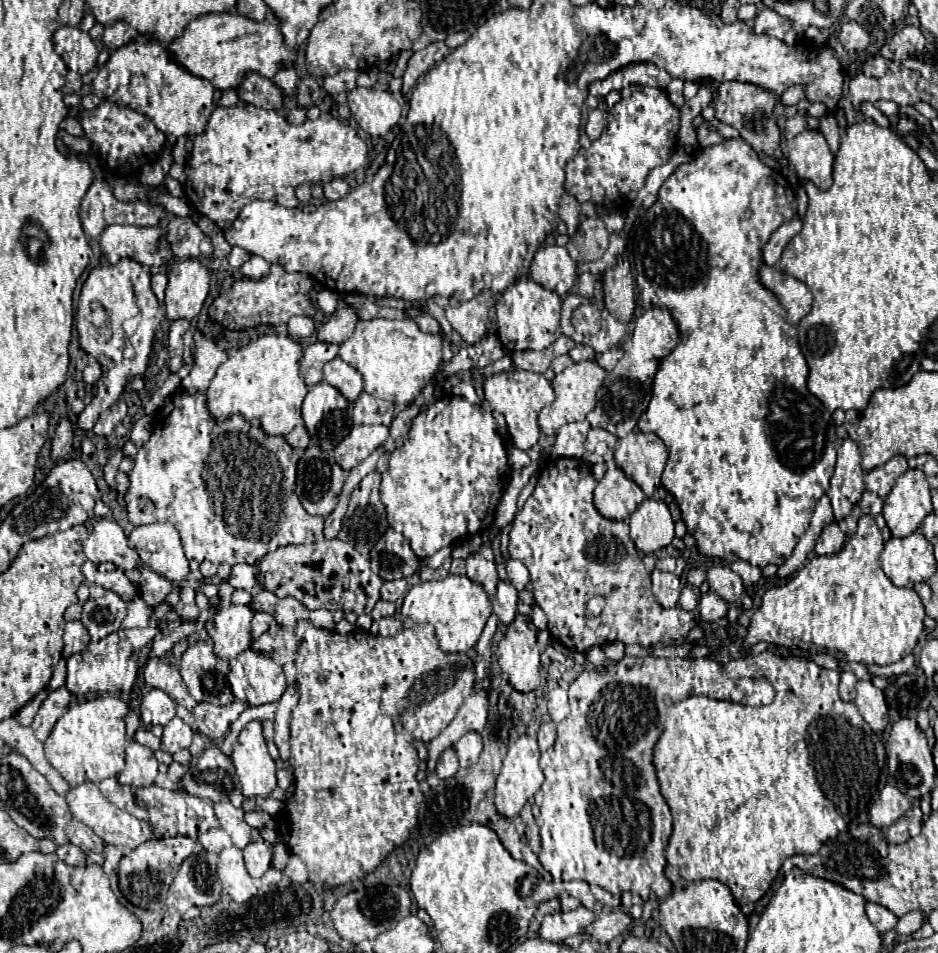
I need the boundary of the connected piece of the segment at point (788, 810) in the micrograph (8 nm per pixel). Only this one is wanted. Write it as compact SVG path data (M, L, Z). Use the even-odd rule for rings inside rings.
M764 650L760 656L732 660L725 665L725 671L732 680L744 677L766 678L776 690L774 702L770 706L744 706L744 704L728 702L728 700L708 700L706 696L690 696L690 698L668 708L668 716L664 720L664 730L654 746L652 762L654 762L656 776L660 782L660 792L662 792L664 800L668 802L668 806L672 810L672 818L674 818L674 832L666 846L668 864L674 866L684 880L714 878L714 880L730 886L738 906L746 906L746 904L756 904L770 890L770 886L776 880L786 858L790 858L794 854L816 854L826 840L838 836L838 832L842 832L850 824L850 820L858 816L860 810L868 808L872 796L876 796L876 792L878 792L878 788L876 788L878 776L884 766L886 754L884 754L880 736L874 734L872 728L868 728L868 724L864 724L864 718L860 716L858 708L852 702L844 702L838 696L840 674L836 670L822 668L814 660L796 658L796 656L780 656L774 650Z

